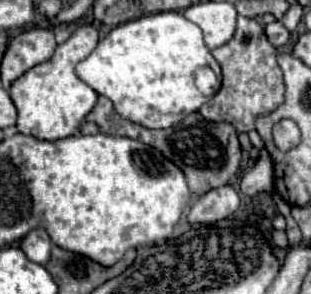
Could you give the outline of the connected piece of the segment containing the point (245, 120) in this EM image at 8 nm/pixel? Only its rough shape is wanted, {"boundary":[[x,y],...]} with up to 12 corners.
{"boundary":[[255,18],[213,50],[223,84],[199,114],[251,132],[285,100]]}

